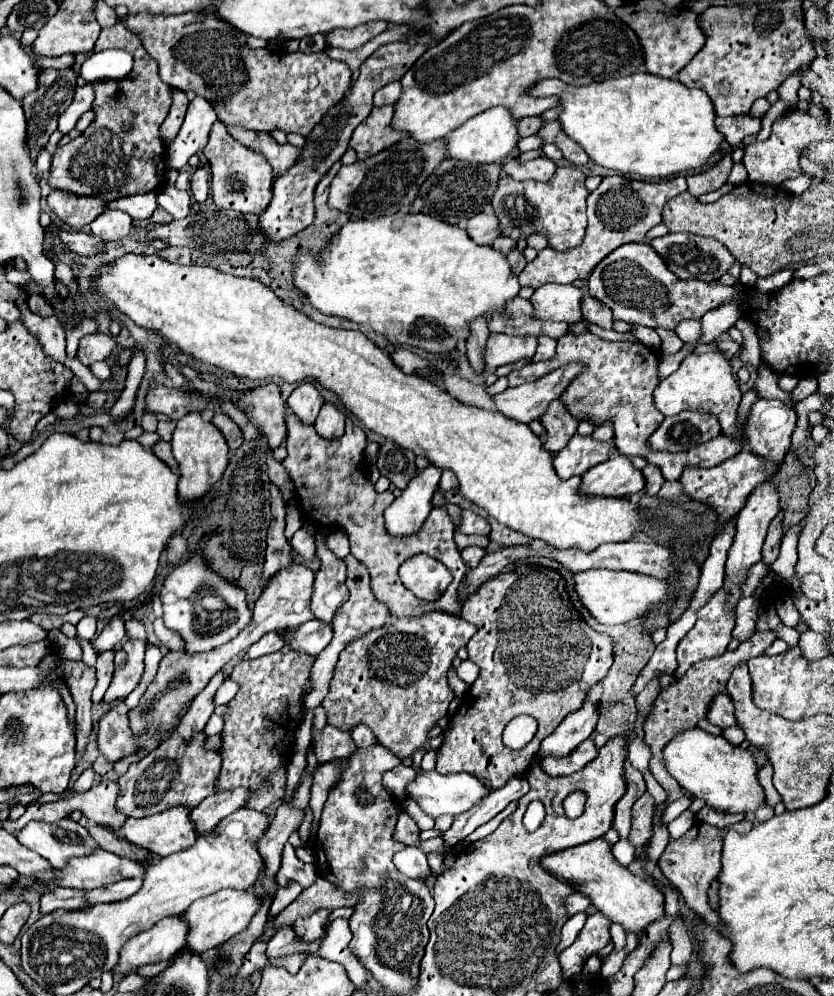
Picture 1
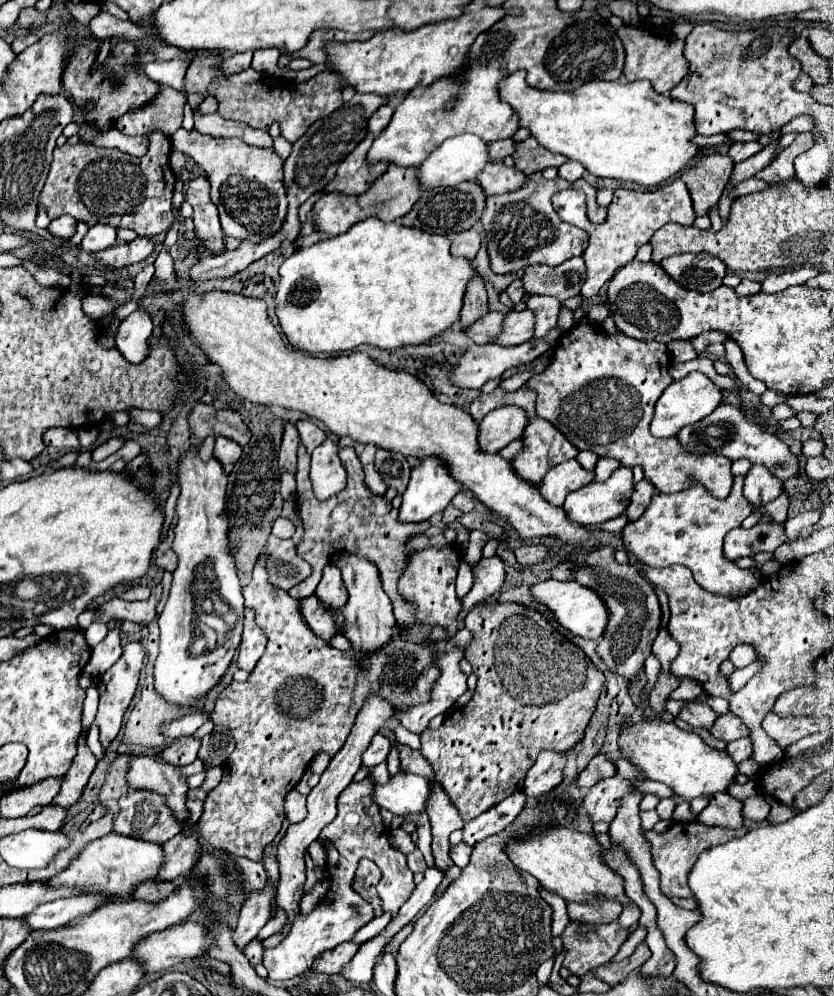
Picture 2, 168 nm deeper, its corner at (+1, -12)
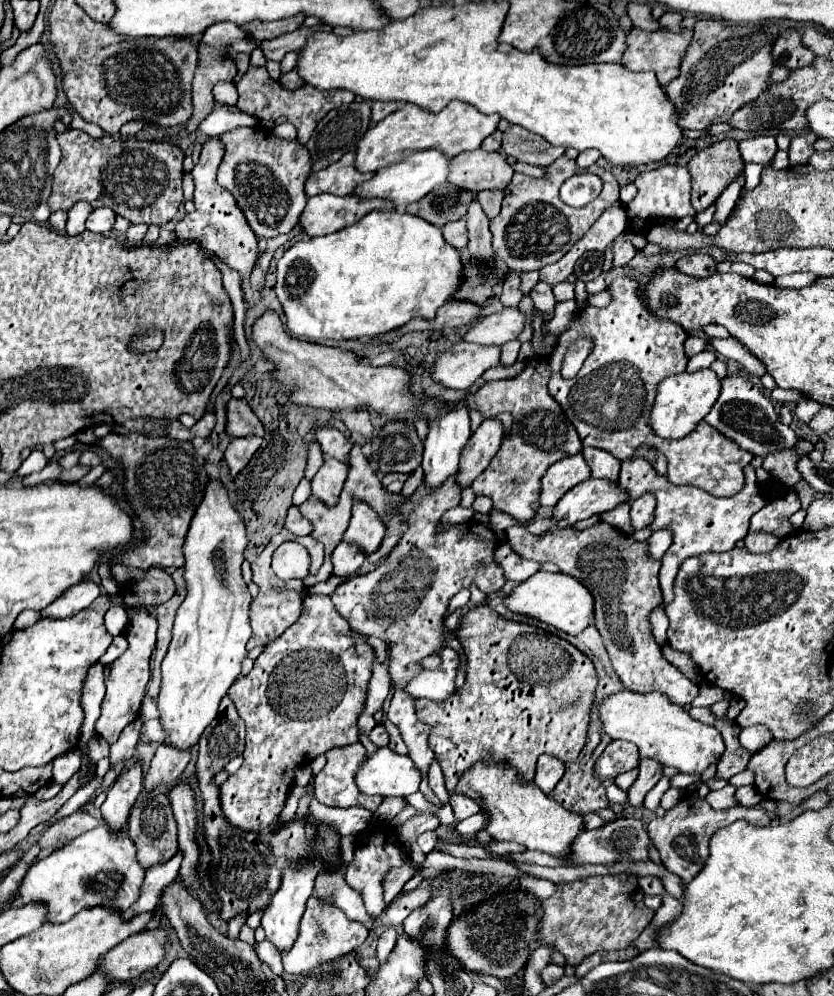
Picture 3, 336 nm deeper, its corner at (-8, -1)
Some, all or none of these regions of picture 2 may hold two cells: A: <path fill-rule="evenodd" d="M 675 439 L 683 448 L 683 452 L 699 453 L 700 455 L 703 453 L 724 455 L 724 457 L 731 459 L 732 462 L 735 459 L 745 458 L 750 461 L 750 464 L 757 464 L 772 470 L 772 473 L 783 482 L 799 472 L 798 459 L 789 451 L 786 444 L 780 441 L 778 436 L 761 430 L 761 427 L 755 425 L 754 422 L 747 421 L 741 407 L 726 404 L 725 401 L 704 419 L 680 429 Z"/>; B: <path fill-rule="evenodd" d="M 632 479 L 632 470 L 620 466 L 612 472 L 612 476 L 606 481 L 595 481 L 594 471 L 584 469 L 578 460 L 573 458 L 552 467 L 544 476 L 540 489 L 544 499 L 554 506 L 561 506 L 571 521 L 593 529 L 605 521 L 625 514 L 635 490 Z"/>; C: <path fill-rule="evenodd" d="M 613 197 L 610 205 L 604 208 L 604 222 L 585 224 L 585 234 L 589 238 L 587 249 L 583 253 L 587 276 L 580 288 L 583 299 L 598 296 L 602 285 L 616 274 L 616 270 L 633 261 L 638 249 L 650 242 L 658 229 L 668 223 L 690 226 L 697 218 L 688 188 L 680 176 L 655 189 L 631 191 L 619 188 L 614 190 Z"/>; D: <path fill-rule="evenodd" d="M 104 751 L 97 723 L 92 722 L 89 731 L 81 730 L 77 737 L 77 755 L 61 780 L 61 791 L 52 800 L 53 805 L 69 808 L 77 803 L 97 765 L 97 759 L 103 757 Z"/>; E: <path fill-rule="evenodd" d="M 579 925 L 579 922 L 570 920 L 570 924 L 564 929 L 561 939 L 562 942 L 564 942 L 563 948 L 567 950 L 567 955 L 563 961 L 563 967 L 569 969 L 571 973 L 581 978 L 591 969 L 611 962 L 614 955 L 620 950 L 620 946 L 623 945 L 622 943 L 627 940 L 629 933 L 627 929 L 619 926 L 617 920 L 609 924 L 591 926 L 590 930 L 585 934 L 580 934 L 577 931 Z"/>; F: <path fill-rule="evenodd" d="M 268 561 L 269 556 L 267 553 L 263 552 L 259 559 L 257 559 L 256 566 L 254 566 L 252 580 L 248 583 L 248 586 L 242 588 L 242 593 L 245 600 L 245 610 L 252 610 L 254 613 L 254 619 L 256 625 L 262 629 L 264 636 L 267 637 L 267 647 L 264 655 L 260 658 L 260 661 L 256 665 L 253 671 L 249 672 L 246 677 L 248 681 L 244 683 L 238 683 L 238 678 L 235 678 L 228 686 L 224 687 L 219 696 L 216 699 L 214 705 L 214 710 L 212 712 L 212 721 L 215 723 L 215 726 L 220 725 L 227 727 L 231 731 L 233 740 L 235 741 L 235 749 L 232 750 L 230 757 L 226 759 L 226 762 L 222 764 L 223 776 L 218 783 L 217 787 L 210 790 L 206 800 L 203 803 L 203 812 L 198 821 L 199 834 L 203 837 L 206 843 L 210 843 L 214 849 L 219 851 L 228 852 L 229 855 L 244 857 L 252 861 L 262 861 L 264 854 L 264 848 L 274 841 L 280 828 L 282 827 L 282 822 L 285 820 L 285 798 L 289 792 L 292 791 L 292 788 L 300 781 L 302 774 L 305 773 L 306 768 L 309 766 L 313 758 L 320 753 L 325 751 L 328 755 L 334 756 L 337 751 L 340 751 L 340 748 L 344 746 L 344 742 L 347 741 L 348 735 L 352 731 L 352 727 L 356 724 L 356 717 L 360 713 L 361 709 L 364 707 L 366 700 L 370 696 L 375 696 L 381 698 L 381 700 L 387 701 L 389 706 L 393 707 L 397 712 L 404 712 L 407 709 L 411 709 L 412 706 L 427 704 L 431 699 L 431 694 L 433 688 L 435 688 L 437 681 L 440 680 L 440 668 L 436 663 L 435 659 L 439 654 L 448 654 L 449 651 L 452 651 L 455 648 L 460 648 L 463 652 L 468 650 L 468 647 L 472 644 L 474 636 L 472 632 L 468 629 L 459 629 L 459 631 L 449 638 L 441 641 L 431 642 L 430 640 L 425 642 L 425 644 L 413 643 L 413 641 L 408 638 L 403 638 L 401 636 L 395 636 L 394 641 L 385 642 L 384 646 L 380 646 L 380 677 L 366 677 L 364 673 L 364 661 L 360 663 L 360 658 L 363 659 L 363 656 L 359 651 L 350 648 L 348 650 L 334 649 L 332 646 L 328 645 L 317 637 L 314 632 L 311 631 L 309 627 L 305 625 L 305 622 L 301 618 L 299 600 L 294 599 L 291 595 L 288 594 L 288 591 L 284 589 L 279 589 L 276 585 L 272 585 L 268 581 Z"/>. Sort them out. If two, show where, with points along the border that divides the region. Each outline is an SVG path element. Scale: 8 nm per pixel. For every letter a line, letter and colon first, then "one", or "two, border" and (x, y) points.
A: one
B: two, border (594, 480), (572, 490), (565, 497), (561, 506)
C: one
D: two, border (87, 732), (87, 746), (97, 758)
E: one
F: one

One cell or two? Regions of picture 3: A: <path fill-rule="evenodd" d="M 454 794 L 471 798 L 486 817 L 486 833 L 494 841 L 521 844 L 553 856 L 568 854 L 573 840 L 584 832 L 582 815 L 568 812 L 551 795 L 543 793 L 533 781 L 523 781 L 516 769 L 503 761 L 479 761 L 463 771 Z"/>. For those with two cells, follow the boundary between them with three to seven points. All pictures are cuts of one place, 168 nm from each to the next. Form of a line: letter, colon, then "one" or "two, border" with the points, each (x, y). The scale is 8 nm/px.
A: one

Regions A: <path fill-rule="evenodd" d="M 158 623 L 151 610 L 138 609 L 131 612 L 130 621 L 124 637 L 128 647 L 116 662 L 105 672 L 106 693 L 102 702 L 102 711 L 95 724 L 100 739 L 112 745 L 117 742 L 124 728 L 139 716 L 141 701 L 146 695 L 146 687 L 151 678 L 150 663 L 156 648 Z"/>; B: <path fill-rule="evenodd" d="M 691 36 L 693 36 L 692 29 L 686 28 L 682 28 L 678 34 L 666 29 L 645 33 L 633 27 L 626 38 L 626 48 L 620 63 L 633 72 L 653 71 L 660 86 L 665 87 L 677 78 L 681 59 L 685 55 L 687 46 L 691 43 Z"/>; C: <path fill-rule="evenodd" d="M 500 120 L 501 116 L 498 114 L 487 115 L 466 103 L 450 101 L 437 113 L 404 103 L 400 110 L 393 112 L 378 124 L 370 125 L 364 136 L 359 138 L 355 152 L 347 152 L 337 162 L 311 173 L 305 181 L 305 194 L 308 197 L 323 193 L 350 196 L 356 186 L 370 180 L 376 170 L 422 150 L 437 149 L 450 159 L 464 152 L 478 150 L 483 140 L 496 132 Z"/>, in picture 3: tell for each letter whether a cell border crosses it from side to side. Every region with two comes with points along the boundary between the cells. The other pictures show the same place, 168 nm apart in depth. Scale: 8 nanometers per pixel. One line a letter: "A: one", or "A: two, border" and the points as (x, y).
A: one
B: one
C: two, border (355, 152), (353, 158), (354, 167), (361, 172), (370, 172), (372, 174)

